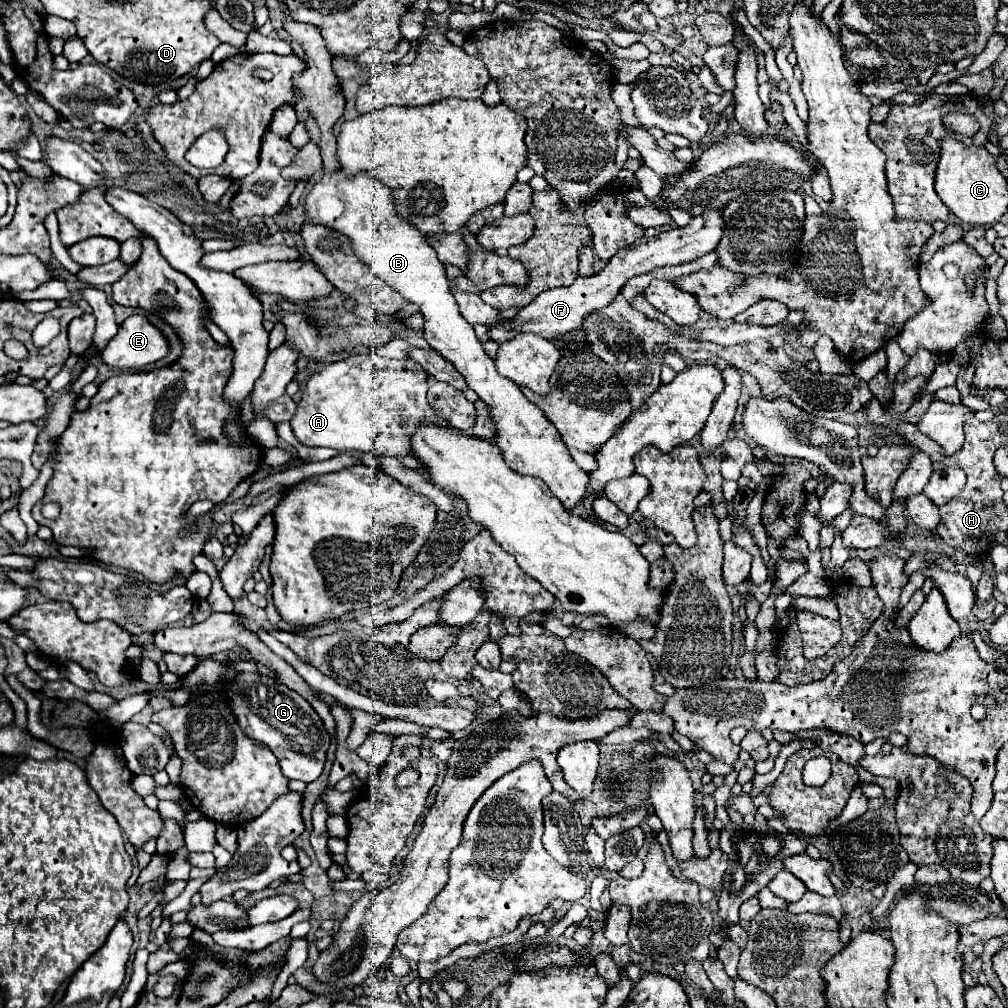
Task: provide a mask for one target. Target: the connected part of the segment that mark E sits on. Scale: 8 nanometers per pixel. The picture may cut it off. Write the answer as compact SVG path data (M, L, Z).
M130 315L100 353L102 361L118 369L134 369L156 363L168 355L168 341L162 331L142 315Z

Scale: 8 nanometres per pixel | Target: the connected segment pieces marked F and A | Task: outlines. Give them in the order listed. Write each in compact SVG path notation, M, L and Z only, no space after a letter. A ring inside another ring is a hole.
M710 207L706 213L692 217L686 227L676 227L672 231L664 231L658 237L642 237L634 243L630 243L626 249L620 249L608 265L598 273L590 277L578 277L570 287L556 287L540 293L534 297L526 307L518 311L516 317L508 321L508 327L516 333L534 333L542 335L550 341L558 341L566 335L572 335L578 325L582 323L582 317L586 313L592 313L594 309L602 309L602 305L610 305L614 297L620 293L624 283L636 275L648 273L656 267L666 265L682 265L690 263L710 251L716 249L716 245L722 239L724 231L724 219L722 219L722 207Z
M352 355L344 361L338 361L338 363L330 363L326 365L322 371L318 373L312 373L314 375L314 381L308 379L308 383L304 385L302 389L302 399L298 401L298 407L296 407L296 413L294 417L290 419L290 425L292 425L292 431L296 435L296 439L302 443L302 445L308 445L308 447L332 447L336 451L364 451L364 453L372 453L372 455L378 455L378 457L400 457L400 455L408 455L412 453L412 445L410 445L410 437L422 427L422 425L438 425L442 429L450 427L450 421L440 417L428 403L426 399L426 391L428 391L428 373L422 369L422 365L418 365L416 361L408 361L408 359L400 359L400 361L394 361L394 359L384 359L384 357L378 357L378 355Z

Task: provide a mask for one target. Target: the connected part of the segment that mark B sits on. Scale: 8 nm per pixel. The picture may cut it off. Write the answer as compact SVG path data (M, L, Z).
M338 169L334 177L322 177L306 197L304 223L324 225L336 233L346 235L352 241L352 251L358 259L370 265L374 273L406 301L420 307L420 315L424 317L426 343L446 361L450 361L464 377L468 387L476 391L478 399L486 403L488 413L496 425L496 435L488 441L492 441L502 451L506 465L520 475L542 479L562 501L562 505L572 509L586 495L590 481L588 473L574 463L568 447L562 445L556 427L544 417L544 413L524 397L514 381L498 375L494 361L484 353L484 347L478 341L472 325L466 323L458 311L454 295L450 293L444 263L426 243L426 237L416 233L418 229L410 229L410 225L406 225L406 221L394 213L390 189L386 189L386 185L368 173L346 177Z

